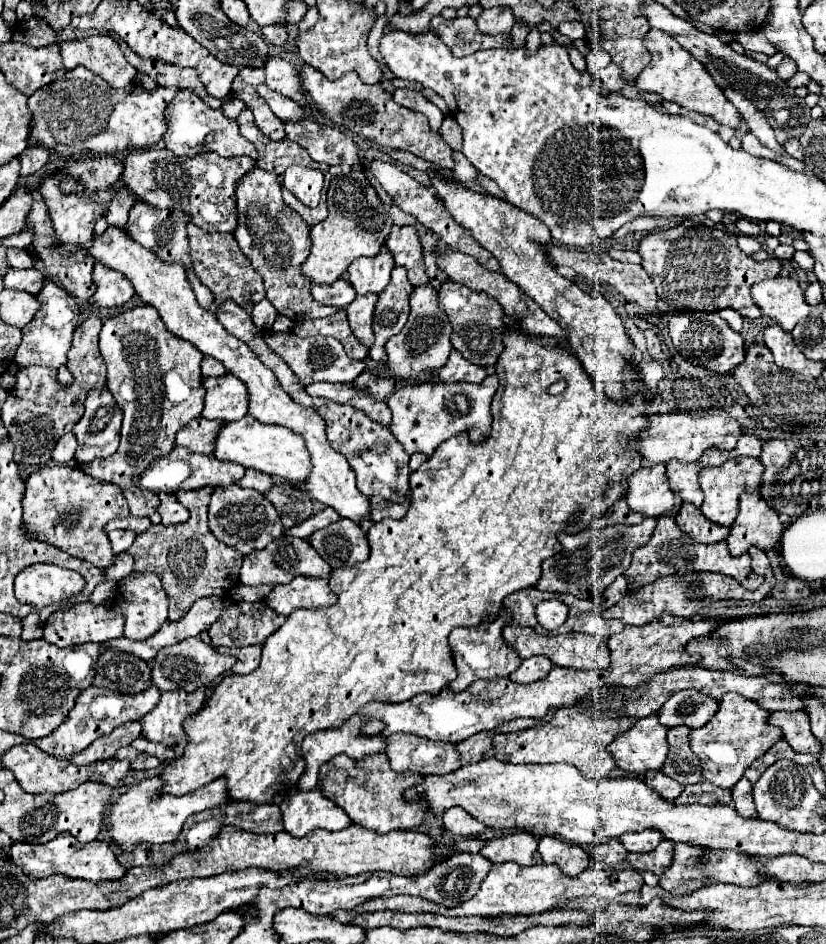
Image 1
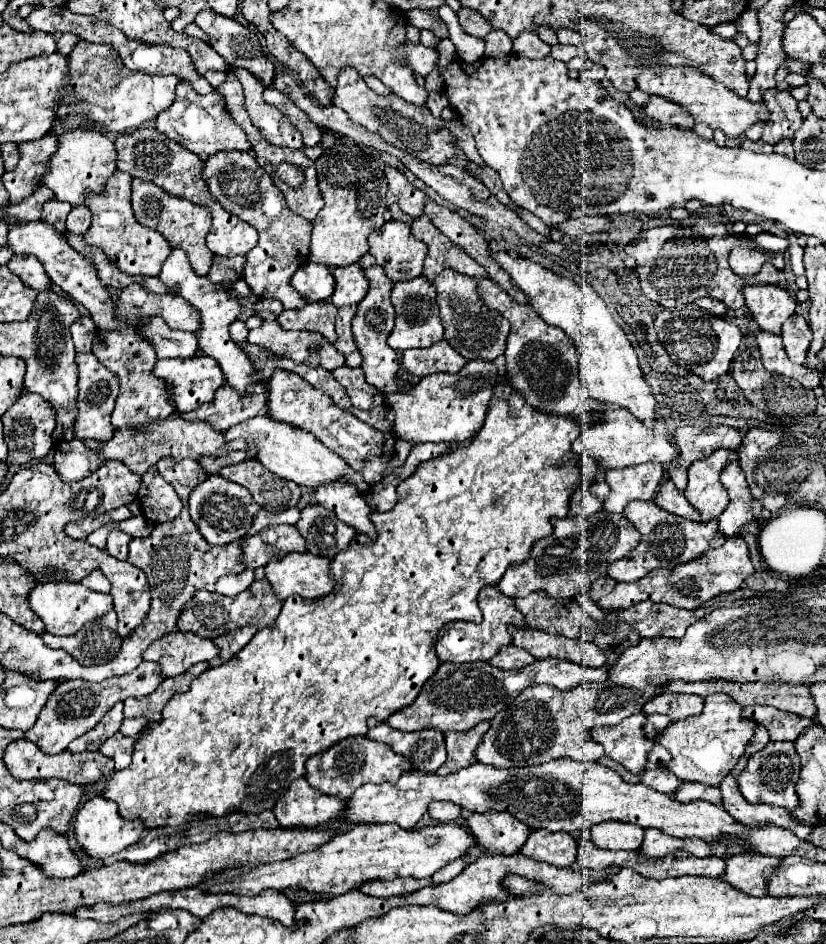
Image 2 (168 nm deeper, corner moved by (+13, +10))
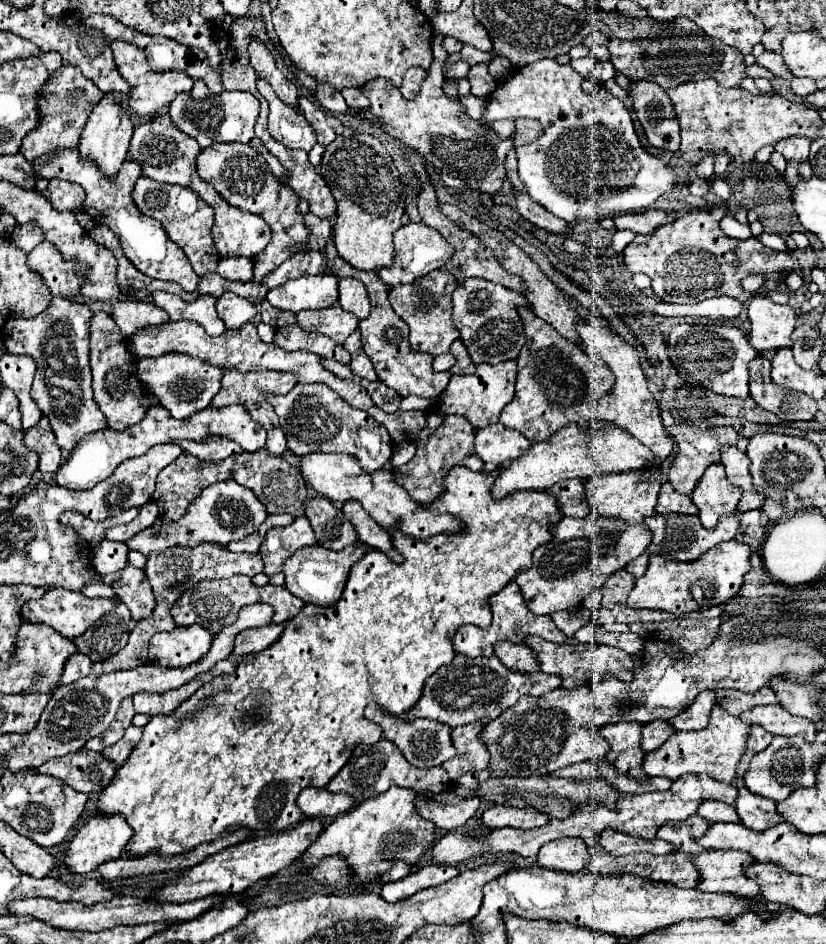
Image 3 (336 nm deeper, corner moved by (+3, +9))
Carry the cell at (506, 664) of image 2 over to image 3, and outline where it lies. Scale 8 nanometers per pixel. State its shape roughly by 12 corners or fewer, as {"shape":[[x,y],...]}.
{"shape":[[498,641],[494,655],[520,673],[538,671],[526,645]]}

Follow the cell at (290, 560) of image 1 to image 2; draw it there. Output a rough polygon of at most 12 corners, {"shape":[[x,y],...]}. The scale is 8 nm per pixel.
{"shape":[[268,526],[244,538],[244,568],[306,552],[294,526]]}

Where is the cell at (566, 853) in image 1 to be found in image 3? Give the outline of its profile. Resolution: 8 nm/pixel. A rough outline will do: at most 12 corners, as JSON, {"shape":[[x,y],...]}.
{"shape":[[578,837],[546,843],[538,863],[546,869],[578,873],[590,849]]}

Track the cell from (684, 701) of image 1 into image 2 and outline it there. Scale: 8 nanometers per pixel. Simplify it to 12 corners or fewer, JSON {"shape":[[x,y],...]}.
{"shape":[[660,694],[644,704],[646,714],[672,722],[700,714],[694,694]]}

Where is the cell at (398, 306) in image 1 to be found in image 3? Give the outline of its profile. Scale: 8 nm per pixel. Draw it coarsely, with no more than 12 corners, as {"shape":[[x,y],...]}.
{"shape":[[330,239],[328,273],[362,281],[372,313],[358,323],[378,379],[402,397],[438,397],[450,373],[410,349],[376,271],[346,265]]}

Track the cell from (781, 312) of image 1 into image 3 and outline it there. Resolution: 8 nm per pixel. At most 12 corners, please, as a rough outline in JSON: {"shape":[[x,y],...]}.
{"shape":[[756,295],[748,305],[758,353],[792,345],[796,313]]}

